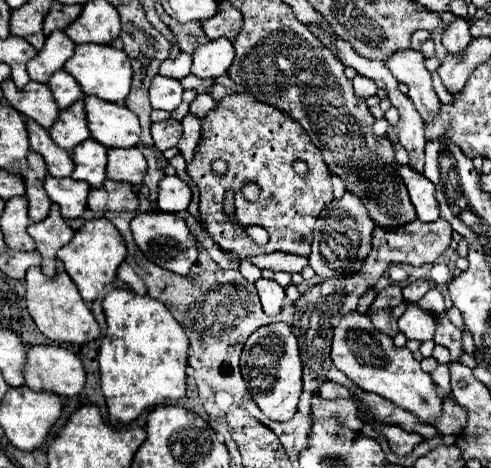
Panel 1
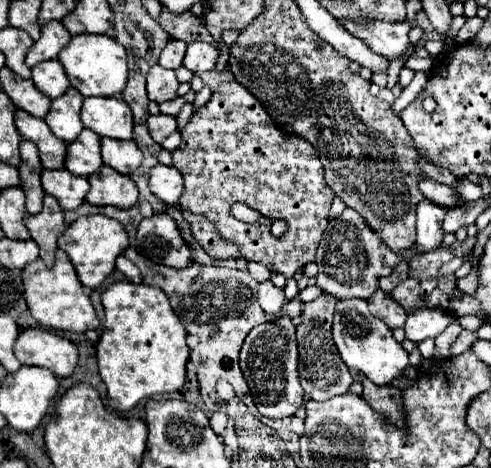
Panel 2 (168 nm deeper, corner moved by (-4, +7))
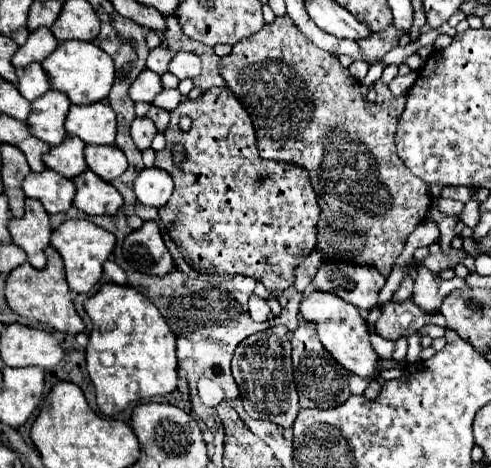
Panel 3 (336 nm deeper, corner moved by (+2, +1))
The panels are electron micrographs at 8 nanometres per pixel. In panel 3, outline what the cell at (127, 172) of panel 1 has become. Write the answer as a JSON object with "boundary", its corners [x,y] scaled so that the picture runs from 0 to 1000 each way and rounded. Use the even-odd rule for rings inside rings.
{"boundary":[[[175,310],[171,327],[179,361],[216,387],[232,387],[261,357],[257,335],[236,310]]]}

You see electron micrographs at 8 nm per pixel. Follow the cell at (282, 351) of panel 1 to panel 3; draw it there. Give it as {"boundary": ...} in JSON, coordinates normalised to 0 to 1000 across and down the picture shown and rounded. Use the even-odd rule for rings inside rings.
{"boundary":[[[566,694],[566,699],[554,699],[554,703],[542,703],[534,712],[517,712],[509,716],[505,724],[497,724],[485,741],[481,741],[481,754],[473,763],[473,801],[485,818],[485,831],[489,831],[489,848],[493,848],[493,861],[497,861],[497,874],[509,891],[517,895],[538,895],[538,900],[554,900],[570,912],[591,912],[611,878],[611,865],[607,865],[607,835],[599,827],[599,806],[595,806],[595,776],[591,776],[591,729],[582,720],[587,703]]]}

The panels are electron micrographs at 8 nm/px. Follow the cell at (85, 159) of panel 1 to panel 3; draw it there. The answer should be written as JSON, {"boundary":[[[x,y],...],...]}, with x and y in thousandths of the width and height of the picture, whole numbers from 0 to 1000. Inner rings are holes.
{"boundary":[[[138,288],[118,314],[106,314],[86,340],[98,361],[110,361],[126,378],[151,382],[167,365],[175,365],[175,340],[171,340],[171,314],[175,306],[163,293]]]}

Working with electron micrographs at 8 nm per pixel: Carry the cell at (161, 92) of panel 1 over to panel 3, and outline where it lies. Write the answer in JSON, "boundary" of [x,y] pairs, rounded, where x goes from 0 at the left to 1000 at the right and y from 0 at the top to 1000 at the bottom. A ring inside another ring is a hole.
{"boundary":[[[293,147],[277,173],[269,177],[265,186],[265,207],[273,216],[297,216],[297,220],[310,220],[314,207],[330,194],[330,173],[326,173],[326,160],[318,160],[314,152],[305,147]]]}

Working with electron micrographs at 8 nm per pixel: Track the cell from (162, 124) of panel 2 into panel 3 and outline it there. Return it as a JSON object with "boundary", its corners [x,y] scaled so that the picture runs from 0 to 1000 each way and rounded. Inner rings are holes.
{"boundary":[[[293,250],[293,254],[273,254],[273,263],[265,271],[265,284],[269,284],[269,297],[273,297],[277,314],[285,323],[293,323],[293,318],[305,314],[305,306],[310,306],[314,288],[322,284],[322,276],[318,276],[318,267],[314,267],[310,254]]]}

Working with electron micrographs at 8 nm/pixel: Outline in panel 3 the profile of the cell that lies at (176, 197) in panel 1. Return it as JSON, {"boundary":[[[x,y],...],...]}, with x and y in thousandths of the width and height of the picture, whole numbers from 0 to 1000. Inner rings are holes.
{"boundary":[[[322,357],[289,361],[281,382],[273,387],[273,412],[289,438],[305,442],[330,442],[342,434],[350,417],[350,378],[342,365],[330,365]]]}

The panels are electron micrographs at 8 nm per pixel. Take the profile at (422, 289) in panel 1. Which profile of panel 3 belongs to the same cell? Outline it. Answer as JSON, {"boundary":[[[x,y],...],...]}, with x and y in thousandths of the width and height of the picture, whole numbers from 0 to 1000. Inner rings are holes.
{"boundary":[[[790,643],[778,652],[778,673],[766,686],[766,712],[782,724],[807,729],[815,716],[839,716],[855,707],[868,690],[904,694],[904,673],[896,665],[868,669],[839,643]]]}

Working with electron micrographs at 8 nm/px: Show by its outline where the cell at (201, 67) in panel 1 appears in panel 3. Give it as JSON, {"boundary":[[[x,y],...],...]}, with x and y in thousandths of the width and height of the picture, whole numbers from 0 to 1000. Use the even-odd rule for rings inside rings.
{"boundary":[[[367,109],[358,113],[358,122],[346,130],[342,143],[346,156],[354,156],[363,169],[395,169],[399,160],[407,160],[411,152],[411,130],[399,113],[383,113],[383,109]]]}

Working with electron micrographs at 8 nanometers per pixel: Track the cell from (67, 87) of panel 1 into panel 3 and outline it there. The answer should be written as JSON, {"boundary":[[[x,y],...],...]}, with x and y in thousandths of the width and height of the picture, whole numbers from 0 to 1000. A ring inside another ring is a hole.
{"boundary":[[[61,135],[45,147],[37,147],[33,156],[37,156],[37,194],[57,216],[86,207],[102,190],[102,169],[81,135]]]}

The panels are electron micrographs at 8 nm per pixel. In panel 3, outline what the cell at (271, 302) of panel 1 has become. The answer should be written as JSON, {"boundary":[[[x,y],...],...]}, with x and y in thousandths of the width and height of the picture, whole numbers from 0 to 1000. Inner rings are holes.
{"boundary":[[[509,630],[505,665],[509,665],[509,677],[513,677],[517,686],[550,686],[550,682],[554,682],[554,665],[550,665],[542,639],[534,639],[534,635],[525,635],[525,630]]]}

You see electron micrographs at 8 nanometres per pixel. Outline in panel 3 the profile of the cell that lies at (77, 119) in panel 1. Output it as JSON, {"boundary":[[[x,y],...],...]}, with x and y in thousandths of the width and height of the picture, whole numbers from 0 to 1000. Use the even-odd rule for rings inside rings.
{"boundary":[[[110,190],[90,199],[81,212],[65,216],[65,241],[53,259],[61,284],[102,306],[106,314],[126,306],[126,297],[138,288],[130,276],[130,259],[143,224],[147,224],[143,212],[134,212],[126,194]]]}

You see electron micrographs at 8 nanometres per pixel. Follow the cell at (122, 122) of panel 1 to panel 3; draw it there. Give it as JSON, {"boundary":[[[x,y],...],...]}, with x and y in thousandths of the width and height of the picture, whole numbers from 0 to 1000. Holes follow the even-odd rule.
{"boundary":[[[212,216],[191,224],[147,224],[134,250],[134,280],[163,293],[171,306],[232,310],[236,246]]]}

